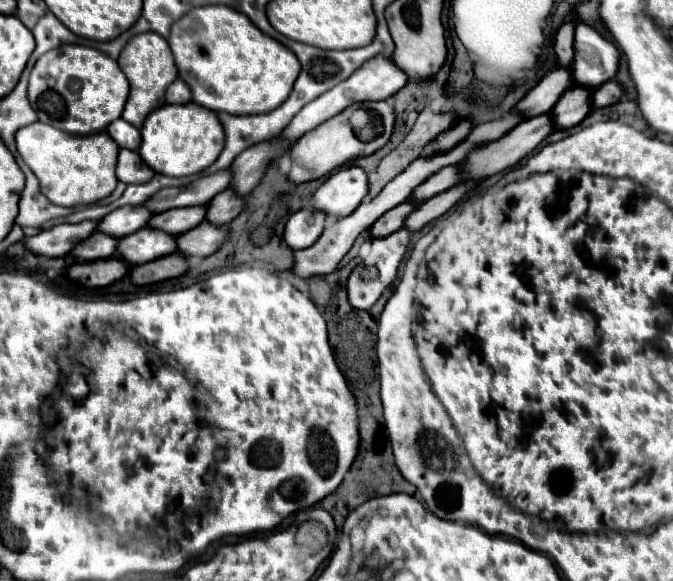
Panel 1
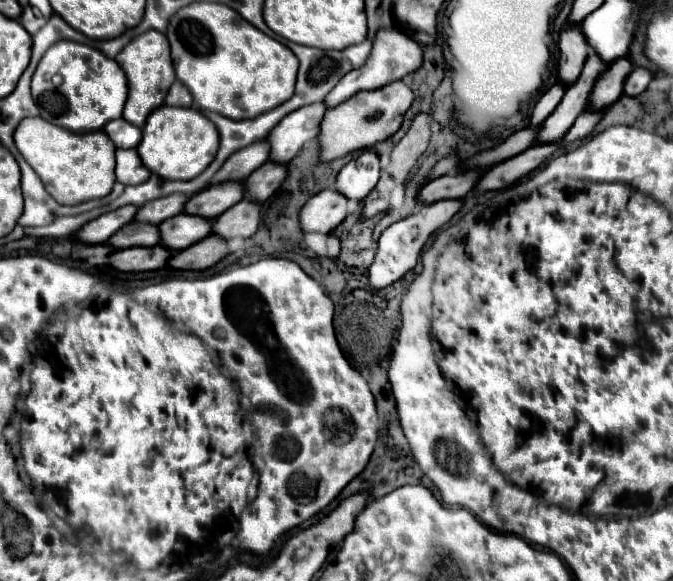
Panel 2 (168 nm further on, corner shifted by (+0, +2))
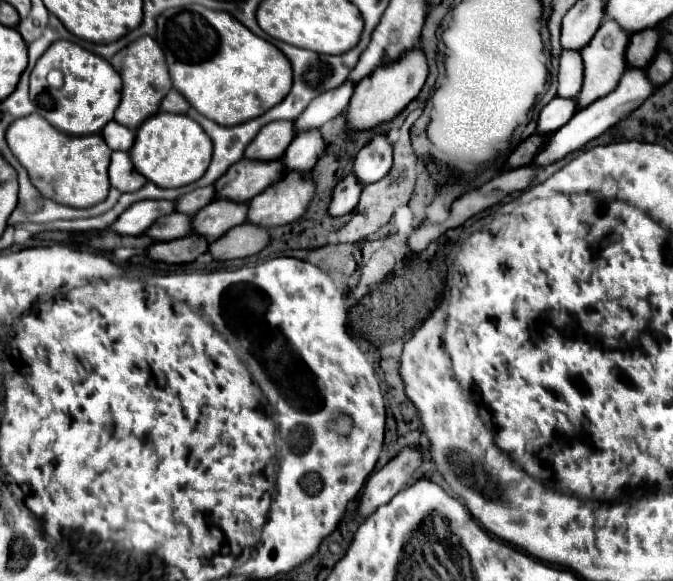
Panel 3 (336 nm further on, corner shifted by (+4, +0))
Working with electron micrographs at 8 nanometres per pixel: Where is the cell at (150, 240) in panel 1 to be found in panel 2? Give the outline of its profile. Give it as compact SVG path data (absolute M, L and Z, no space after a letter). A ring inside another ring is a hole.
M179 214L175 218L165 220L159 224L161 228L161 244L169 250L185 250L199 240L207 238L213 232L215 220L207 220L201 216L191 216L191 214Z

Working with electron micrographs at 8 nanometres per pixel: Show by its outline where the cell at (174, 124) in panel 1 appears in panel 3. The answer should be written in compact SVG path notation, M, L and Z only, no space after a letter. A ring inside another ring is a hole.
M157 112L139 126L135 144L129 154L135 170L139 170L139 174L143 174L149 182L155 182L161 188L179 188L183 184L199 180L205 174L211 162L211 152L211 138L193 118L189 118L187 114Z

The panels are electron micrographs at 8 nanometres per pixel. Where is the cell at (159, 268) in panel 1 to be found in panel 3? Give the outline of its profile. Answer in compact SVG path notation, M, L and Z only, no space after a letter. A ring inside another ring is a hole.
M239 224L223 234L223 238L209 244L207 252L215 260L233 260L257 254L265 248L269 232L263 228L255 228L251 224Z

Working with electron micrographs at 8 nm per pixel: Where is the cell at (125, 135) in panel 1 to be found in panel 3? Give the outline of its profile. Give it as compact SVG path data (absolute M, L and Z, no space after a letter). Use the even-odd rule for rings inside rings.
M111 120L103 128L101 136L105 138L105 142L107 142L107 146L111 150L121 150L121 152L129 152L131 146L133 146L133 142L135 142L135 132L129 130L129 128L125 128L125 126L121 126L115 120Z

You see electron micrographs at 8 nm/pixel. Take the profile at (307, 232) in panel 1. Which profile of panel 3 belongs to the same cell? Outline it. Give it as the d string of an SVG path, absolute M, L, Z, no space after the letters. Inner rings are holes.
M353 174L343 178L333 190L333 196L331 196L331 202L329 202L329 208L327 208L329 216L339 218L339 216L345 216L345 214L353 212L357 202L359 202L361 190L363 190L363 186L355 180Z

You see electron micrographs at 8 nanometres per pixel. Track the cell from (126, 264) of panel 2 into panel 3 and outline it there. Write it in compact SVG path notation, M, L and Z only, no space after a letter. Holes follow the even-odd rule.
M189 234L185 238L177 238L171 242L157 242L149 246L147 256L155 262L181 264L181 262L191 262L205 252L207 252L207 240L203 236Z

